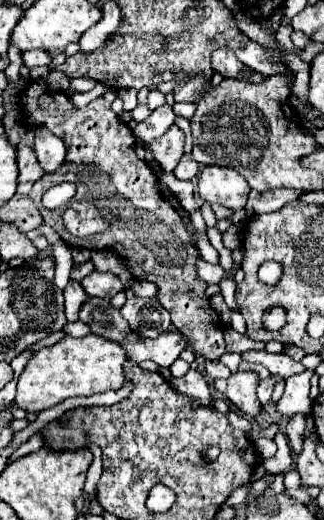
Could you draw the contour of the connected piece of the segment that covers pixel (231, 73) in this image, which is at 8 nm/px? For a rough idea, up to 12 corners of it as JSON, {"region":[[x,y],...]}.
{"region":[[230,47],[212,53],[212,69],[224,79],[250,83],[266,75],[248,71]]}

